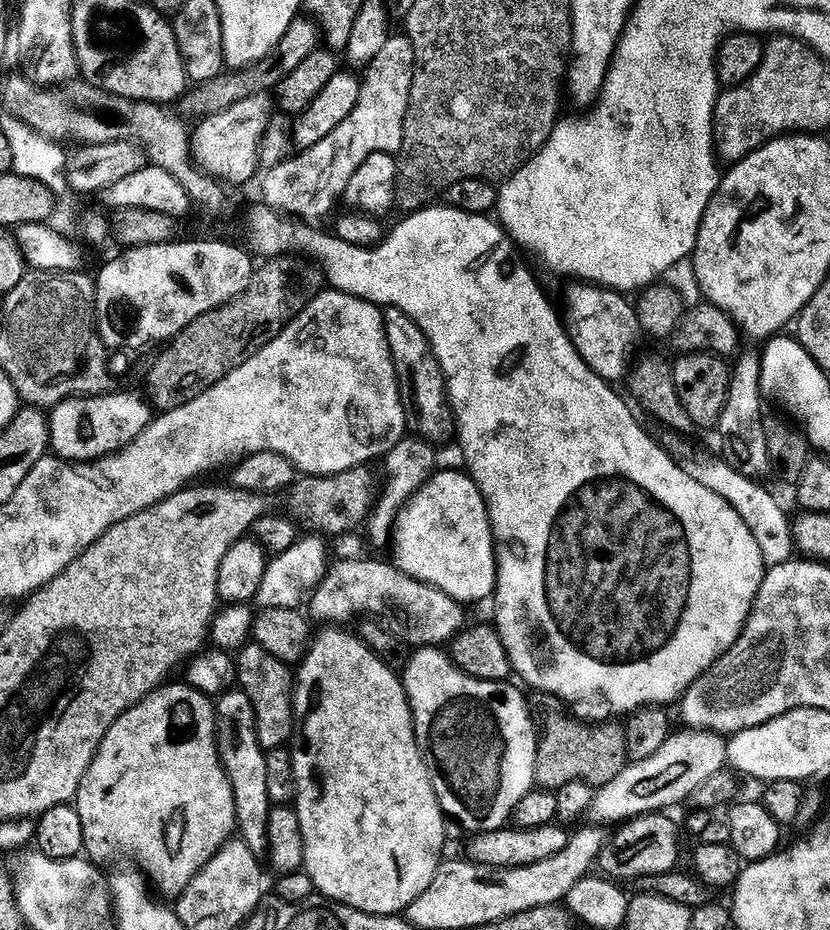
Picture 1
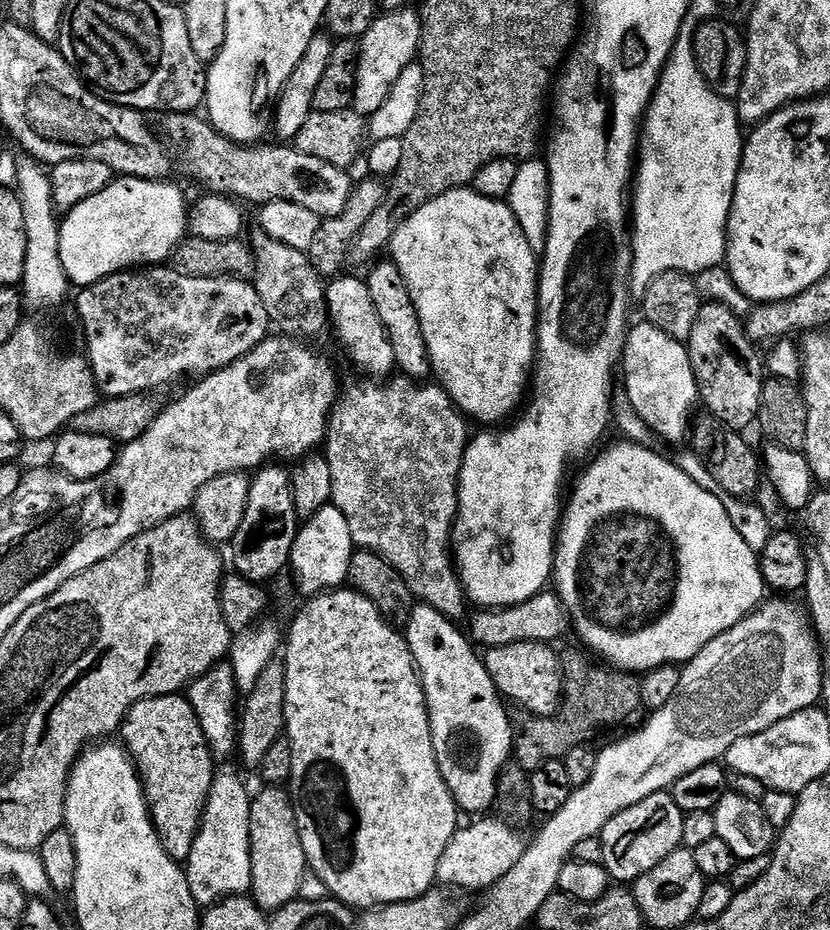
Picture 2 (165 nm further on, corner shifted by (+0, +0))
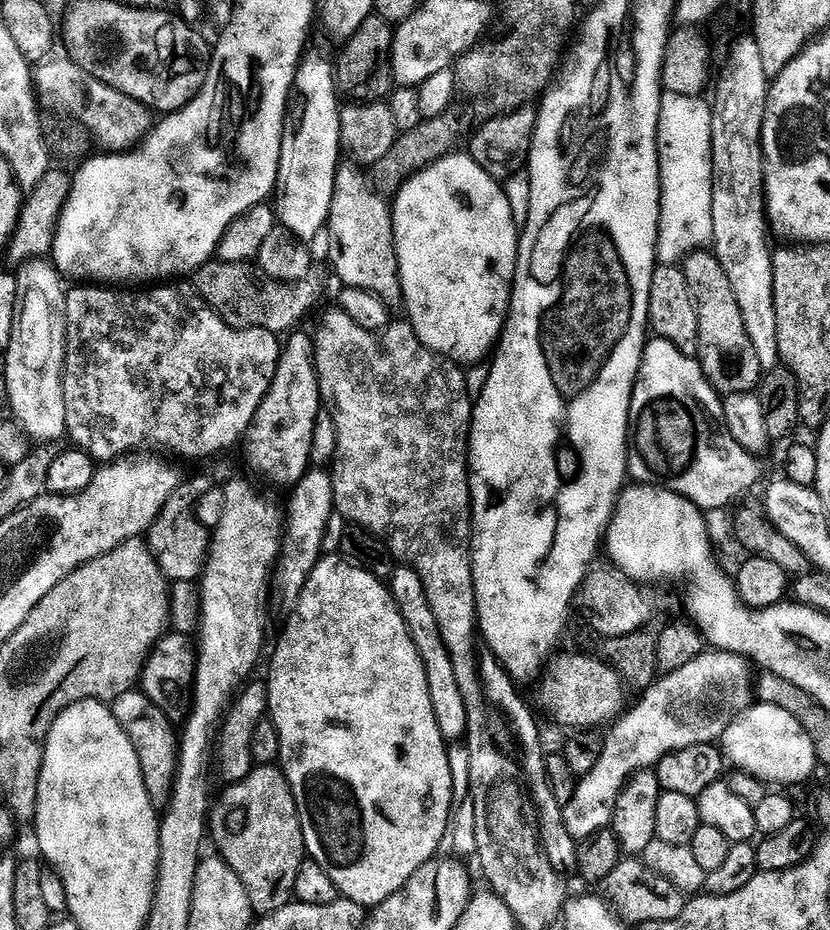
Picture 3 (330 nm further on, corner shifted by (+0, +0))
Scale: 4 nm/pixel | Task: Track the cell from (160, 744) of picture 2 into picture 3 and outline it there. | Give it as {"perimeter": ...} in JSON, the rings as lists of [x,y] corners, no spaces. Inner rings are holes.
{"perimeter":[[[143,690],[125,692],[111,701],[110,707],[138,754],[150,798],[157,805],[167,805],[172,798],[172,786],[176,783],[178,771],[178,732],[172,729],[170,716],[159,709]]]}

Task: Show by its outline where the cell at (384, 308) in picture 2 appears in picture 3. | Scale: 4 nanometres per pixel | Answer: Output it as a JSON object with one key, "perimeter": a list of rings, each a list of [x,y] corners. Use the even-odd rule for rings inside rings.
{"perimeter":[[[341,163],[334,182],[334,198],[330,206],[330,214],[326,225],[328,236],[328,256],[332,259],[332,268],[345,288],[357,288],[376,295],[389,310],[398,309],[404,303],[404,291],[398,270],[396,243],[394,242],[394,226],[392,225],[392,209],[383,195],[376,193],[359,167]]]}

